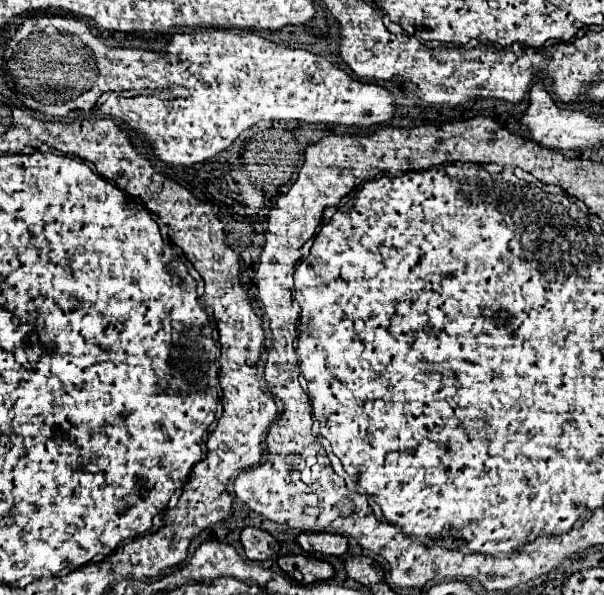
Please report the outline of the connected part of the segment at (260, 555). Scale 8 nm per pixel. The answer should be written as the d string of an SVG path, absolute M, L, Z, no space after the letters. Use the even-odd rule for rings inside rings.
M246 526L242 530L240 542L244 546L244 554L254 562L268 560L274 552L278 552L278 542L266 530L260 530L260 528Z

